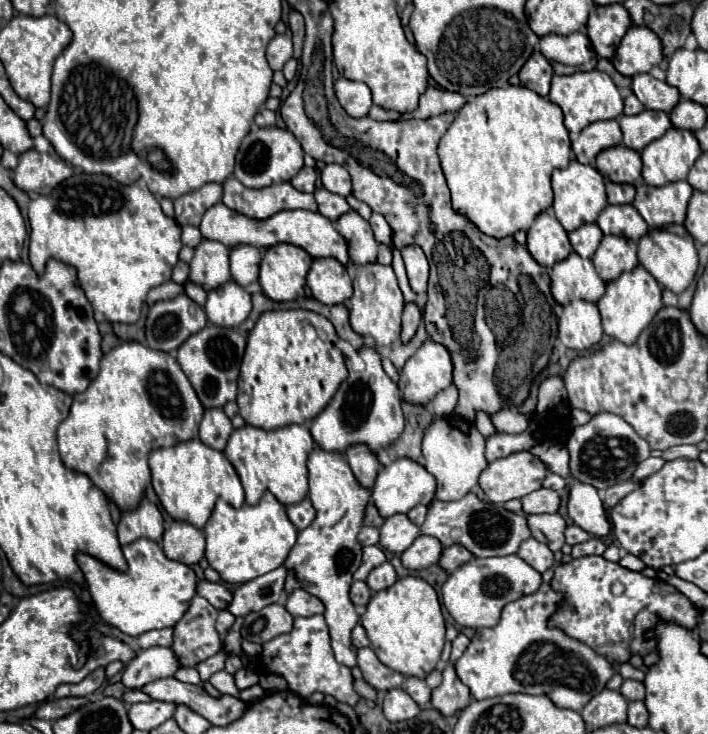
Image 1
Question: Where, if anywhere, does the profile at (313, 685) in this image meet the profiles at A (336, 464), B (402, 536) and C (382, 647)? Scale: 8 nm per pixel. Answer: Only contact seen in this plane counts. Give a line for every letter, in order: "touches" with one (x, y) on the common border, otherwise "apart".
A: touches (331, 645)
B: apart
C: apart

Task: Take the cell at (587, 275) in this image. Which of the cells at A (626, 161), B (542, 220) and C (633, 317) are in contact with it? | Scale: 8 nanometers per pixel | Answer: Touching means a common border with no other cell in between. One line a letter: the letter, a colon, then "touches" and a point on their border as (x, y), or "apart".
A: apart
B: touches (562, 260)
C: touches (603, 293)

